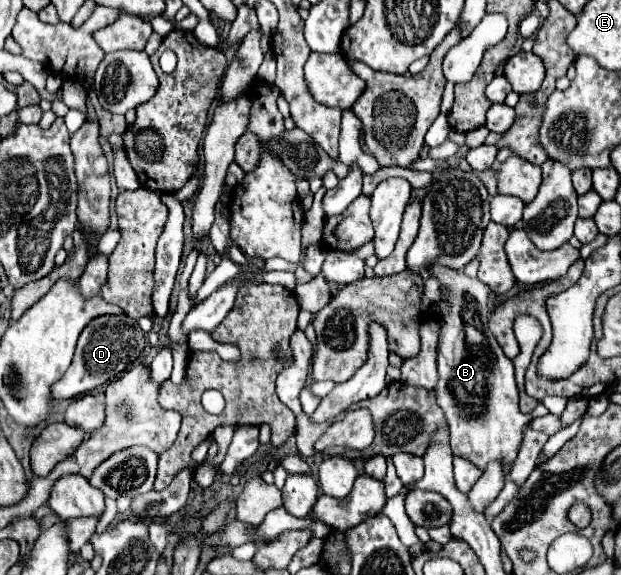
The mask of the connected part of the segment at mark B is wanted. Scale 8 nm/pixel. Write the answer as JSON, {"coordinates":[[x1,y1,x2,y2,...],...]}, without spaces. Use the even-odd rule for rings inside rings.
{"coordinates":[[448,267,428,269,440,279,442,287,448,287,448,303,452,305,450,315,444,315,442,319,438,343,438,385,434,387,438,405,450,425,452,451,454,455,474,463,478,469,486,469,490,461,500,461,504,475,510,475,528,421,536,416,545,416,549,411,542,403,529,414,520,413,518,409,514,365,488,329,486,303,490,289,482,281,466,277,462,271,450,271],[466,325,474,325,484,335,484,343,466,345]]}

